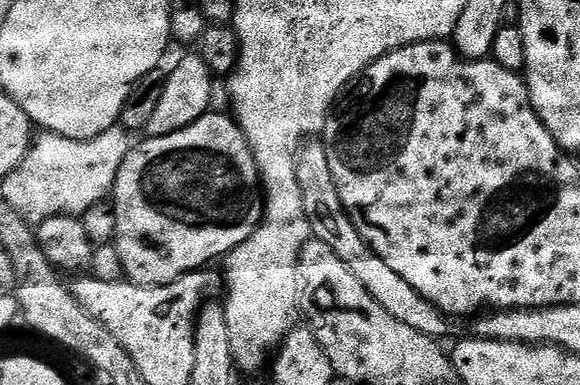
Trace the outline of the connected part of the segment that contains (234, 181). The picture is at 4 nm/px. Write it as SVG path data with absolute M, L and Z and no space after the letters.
M206 113L191 125L187 125L175 133L167 133L163 137L142 138L143 141L138 147L137 144L130 146L123 165L119 165L119 173L115 177L111 192L111 206L115 221L113 239L125 270L124 278L130 283L138 283L140 287L162 287L175 282L176 279L191 271L208 268L212 259L219 258L218 260L220 260L222 257L228 256L229 252L235 250L240 243L247 241L247 237L251 237L251 233L259 226L259 176L253 154L245 140L245 134L241 132L241 127L237 124L236 119L228 114L225 114L226 116L213 114Z

